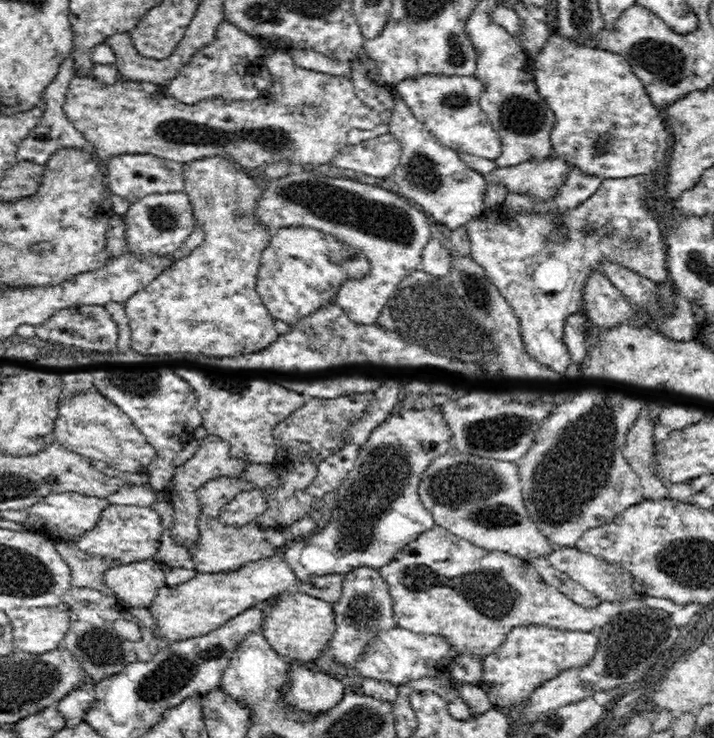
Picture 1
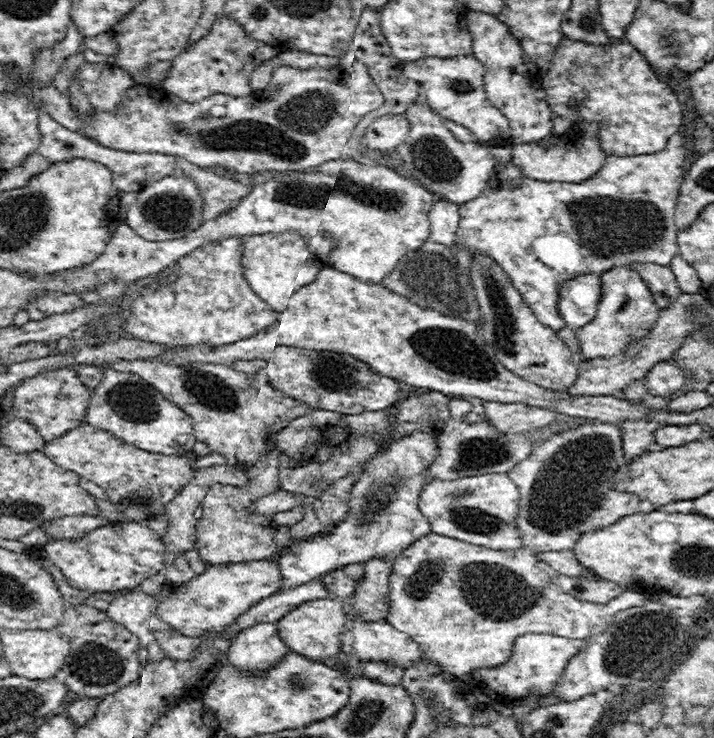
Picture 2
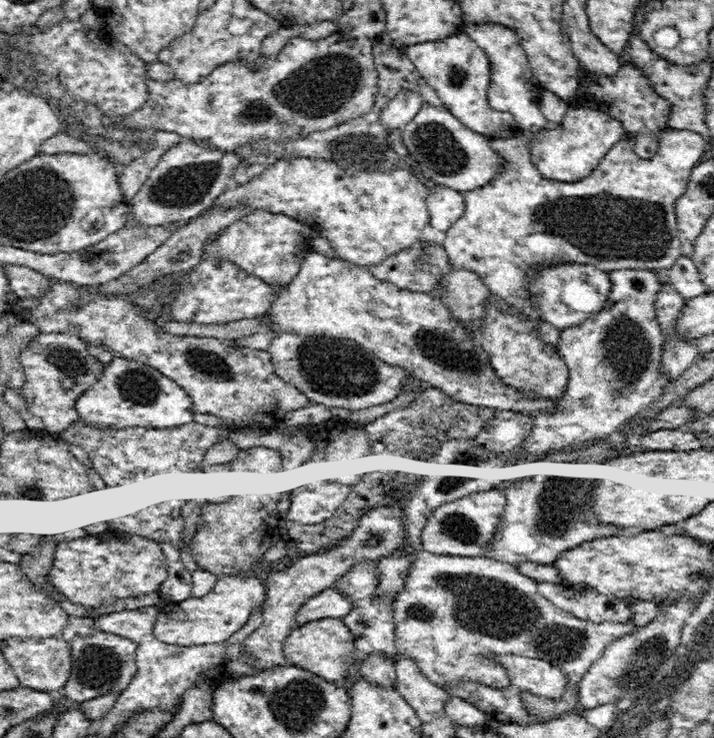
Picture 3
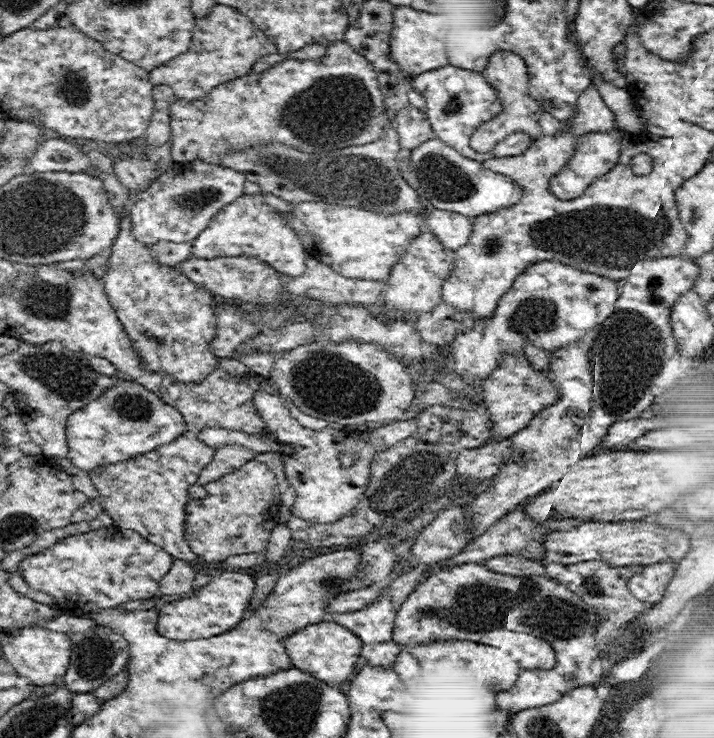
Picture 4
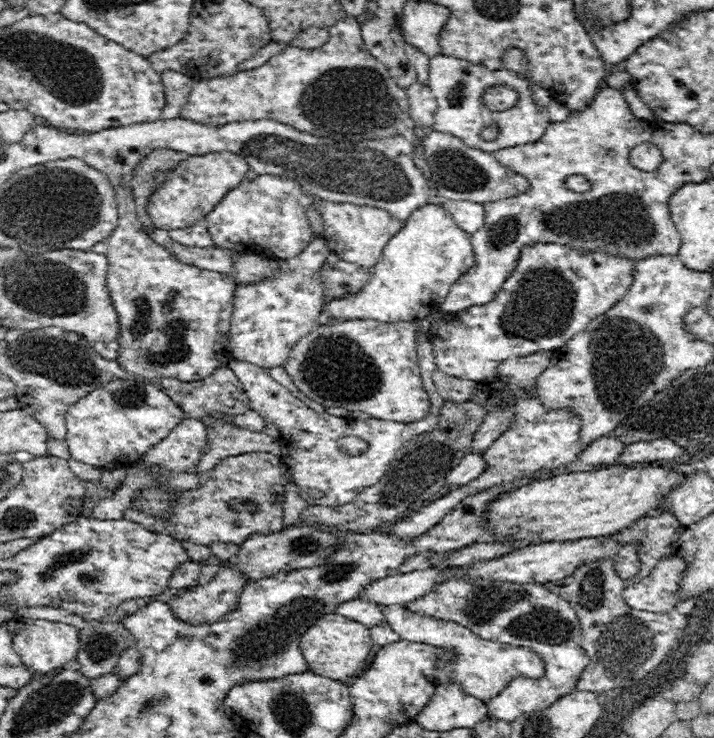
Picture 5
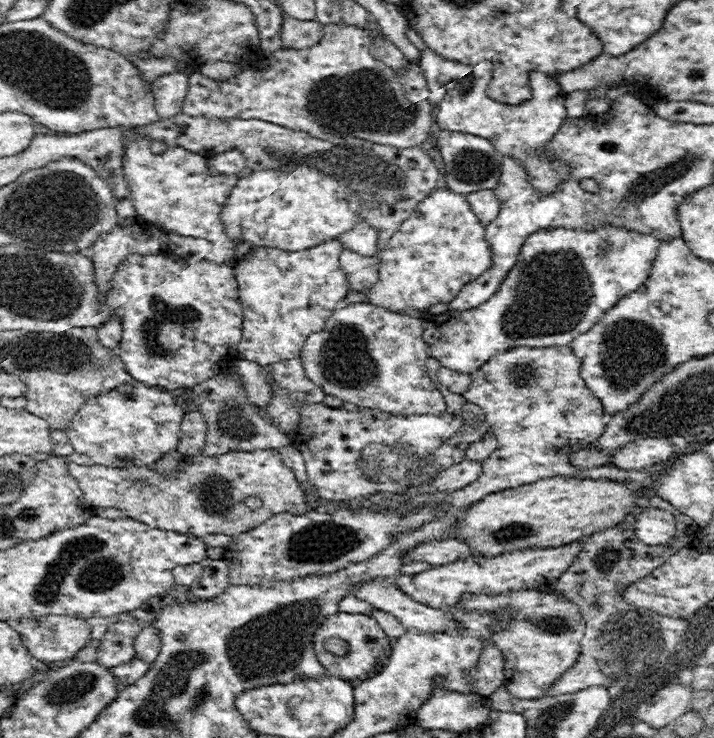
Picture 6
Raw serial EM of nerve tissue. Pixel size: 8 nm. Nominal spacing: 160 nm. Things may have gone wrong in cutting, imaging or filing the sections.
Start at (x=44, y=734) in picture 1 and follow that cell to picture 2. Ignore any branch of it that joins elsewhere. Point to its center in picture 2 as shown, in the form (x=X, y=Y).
(x=55, y=735)

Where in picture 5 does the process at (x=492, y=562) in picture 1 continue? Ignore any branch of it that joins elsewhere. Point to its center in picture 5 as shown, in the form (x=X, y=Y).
(x=534, y=616)

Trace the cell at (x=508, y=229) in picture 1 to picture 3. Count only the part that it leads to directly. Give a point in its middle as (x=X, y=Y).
(x=625, y=217)

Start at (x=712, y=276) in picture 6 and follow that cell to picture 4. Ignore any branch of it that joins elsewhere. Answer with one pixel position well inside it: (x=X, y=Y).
(x=616, y=365)

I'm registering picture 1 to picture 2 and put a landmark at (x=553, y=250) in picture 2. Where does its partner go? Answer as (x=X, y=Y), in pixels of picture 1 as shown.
(x=549, y=275)

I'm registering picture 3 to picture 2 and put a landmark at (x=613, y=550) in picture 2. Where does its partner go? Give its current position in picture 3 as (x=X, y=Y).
(x=610, y=570)

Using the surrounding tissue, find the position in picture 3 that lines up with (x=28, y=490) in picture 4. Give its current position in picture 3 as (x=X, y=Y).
(x=31, y=467)

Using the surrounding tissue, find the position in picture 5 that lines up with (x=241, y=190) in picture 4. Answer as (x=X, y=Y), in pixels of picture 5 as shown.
(x=245, y=181)

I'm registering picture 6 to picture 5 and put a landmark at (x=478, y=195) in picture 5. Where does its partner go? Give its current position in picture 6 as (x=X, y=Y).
(x=485, y=191)

